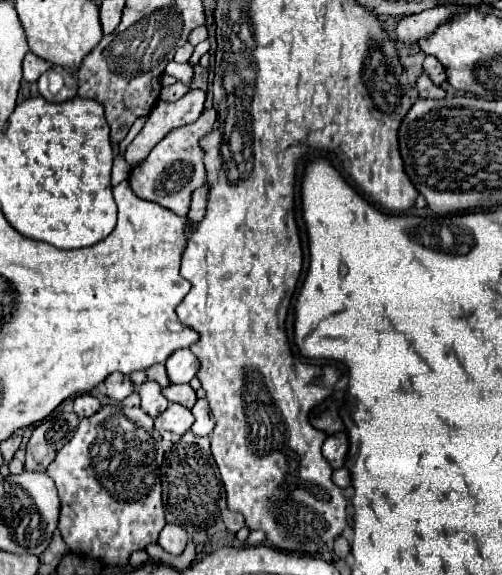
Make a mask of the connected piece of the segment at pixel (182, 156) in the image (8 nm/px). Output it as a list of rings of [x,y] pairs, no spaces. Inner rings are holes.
[[[205,109],[197,121],[169,131],[167,137],[161,139],[139,165],[131,167],[129,185],[131,185],[133,193],[139,199],[153,201],[153,203],[177,213],[179,217],[185,217],[189,213],[189,203],[191,203],[193,191],[205,185],[205,165],[203,165],[201,147],[197,145],[197,141],[205,133],[209,133],[209,129],[213,129],[215,117],[217,117],[215,109]]]

